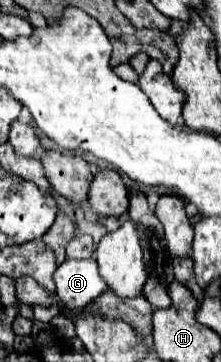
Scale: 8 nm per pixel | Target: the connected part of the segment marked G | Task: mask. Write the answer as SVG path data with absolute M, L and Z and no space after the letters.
M93 258L89 260L65 260L53 274L57 286L57 298L67 308L81 308L105 292L107 284L99 276L99 266Z

